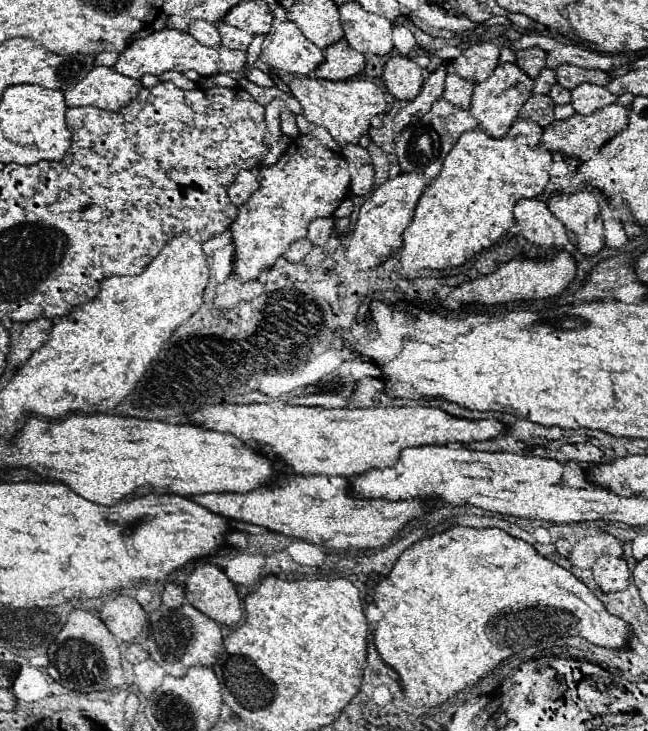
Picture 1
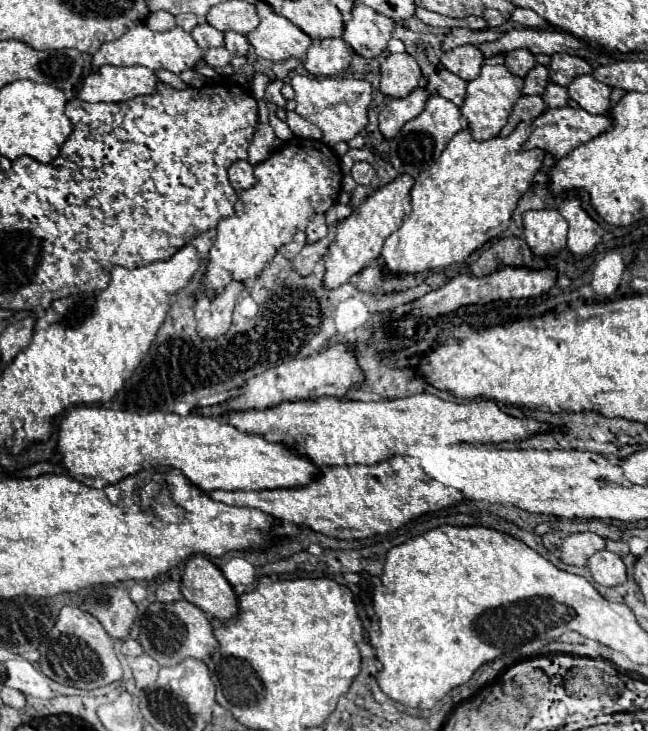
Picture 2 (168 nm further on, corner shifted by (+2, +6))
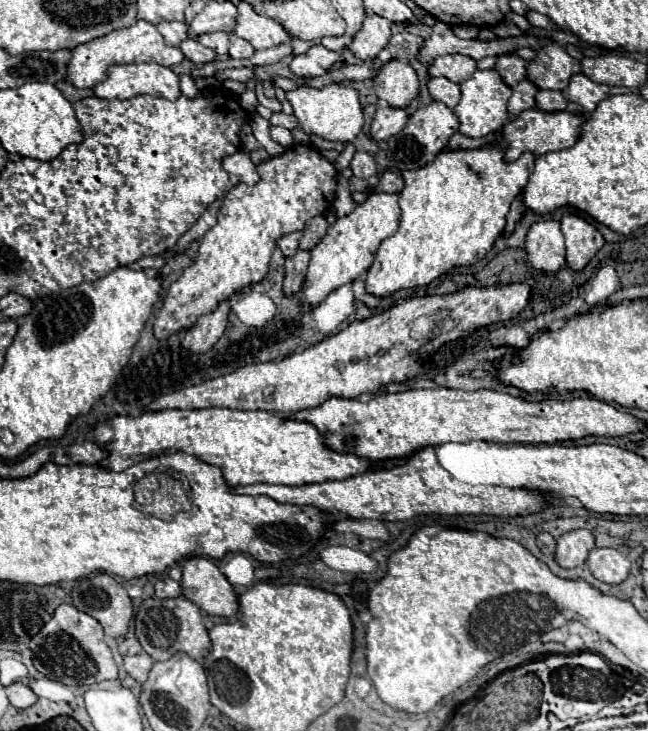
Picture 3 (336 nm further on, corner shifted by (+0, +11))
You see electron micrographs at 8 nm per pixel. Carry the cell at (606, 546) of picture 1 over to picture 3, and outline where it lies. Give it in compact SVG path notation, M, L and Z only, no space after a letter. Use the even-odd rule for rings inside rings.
M575 529L557 539L555 561L561 567L577 567L587 561L591 549L595 549L595 535L589 529Z

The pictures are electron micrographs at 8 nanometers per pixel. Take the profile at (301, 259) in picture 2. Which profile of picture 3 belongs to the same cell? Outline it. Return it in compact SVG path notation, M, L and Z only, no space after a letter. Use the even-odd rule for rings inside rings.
M299 249L293 257L285 261L285 281L283 281L285 293L299 293L303 289L309 259L311 259L311 251Z

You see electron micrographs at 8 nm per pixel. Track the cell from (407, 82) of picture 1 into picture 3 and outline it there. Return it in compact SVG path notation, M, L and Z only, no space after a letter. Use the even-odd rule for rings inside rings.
M393 59L373 79L375 93L391 107L407 107L419 93L419 77L407 61Z

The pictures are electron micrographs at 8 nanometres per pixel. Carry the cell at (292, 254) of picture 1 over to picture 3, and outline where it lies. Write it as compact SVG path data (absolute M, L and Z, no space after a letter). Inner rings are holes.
M301 231L289 233L289 235L285 235L285 237L281 237L281 239L277 241L277 247L283 251L285 257L293 257L295 251L299 249L299 239L301 239L301 237L303 237Z

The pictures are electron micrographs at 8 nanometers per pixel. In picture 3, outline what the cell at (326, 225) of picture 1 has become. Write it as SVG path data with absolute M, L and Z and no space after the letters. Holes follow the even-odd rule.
M317 215L317 217L309 219L305 223L305 231L303 231L303 239L301 239L299 247L301 249L313 249L325 233L327 233L327 221L325 221L323 215Z

